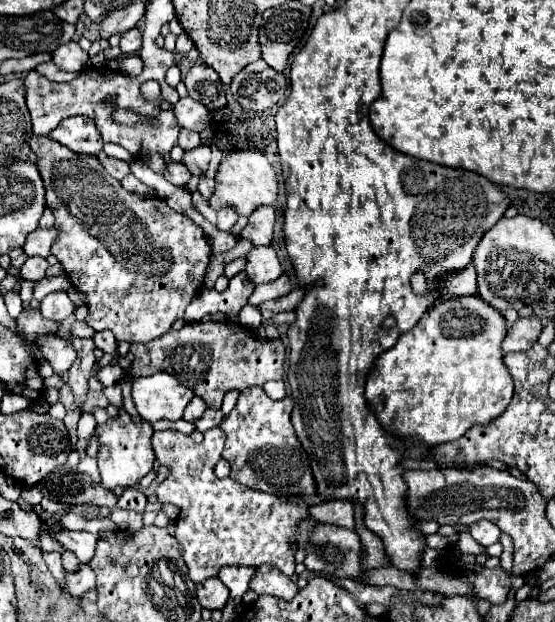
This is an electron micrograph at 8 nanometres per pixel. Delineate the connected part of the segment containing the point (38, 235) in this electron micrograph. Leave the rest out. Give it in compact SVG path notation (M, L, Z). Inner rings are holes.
M50 227L50 229L36 229L28 235L24 251L32 257L32 255L40 255L40 257L48 257L50 255L50 247L54 245L54 239L58 237L58 227Z

